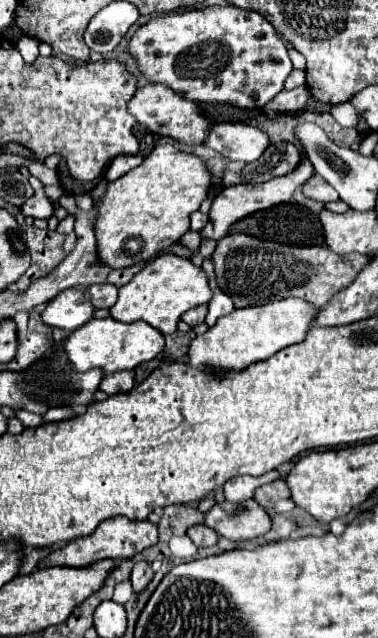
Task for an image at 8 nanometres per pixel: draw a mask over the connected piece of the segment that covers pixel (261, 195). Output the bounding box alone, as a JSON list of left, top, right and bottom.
[200,158,314,240]

